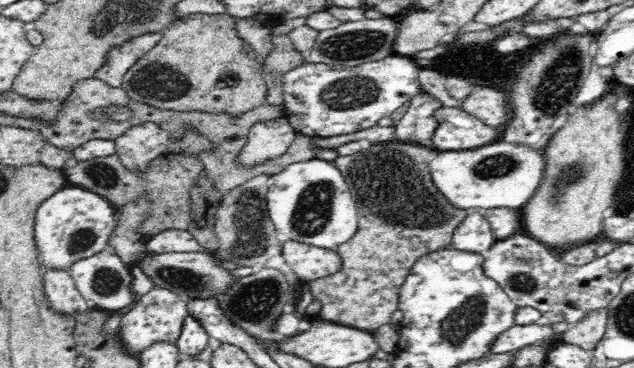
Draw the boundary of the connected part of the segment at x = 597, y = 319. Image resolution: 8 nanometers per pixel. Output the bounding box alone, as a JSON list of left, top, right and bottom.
[560,309,607,351]

